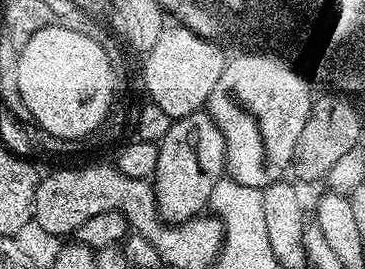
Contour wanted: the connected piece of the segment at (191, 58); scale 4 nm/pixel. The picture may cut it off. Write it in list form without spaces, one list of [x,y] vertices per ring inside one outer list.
[[[168,26],[154,48],[143,57],[147,99],[162,106],[162,110],[166,110],[173,120],[201,111],[207,105],[214,86],[218,86],[218,78],[222,78],[226,55],[220,47],[219,43],[198,38],[198,34],[190,30]]]

